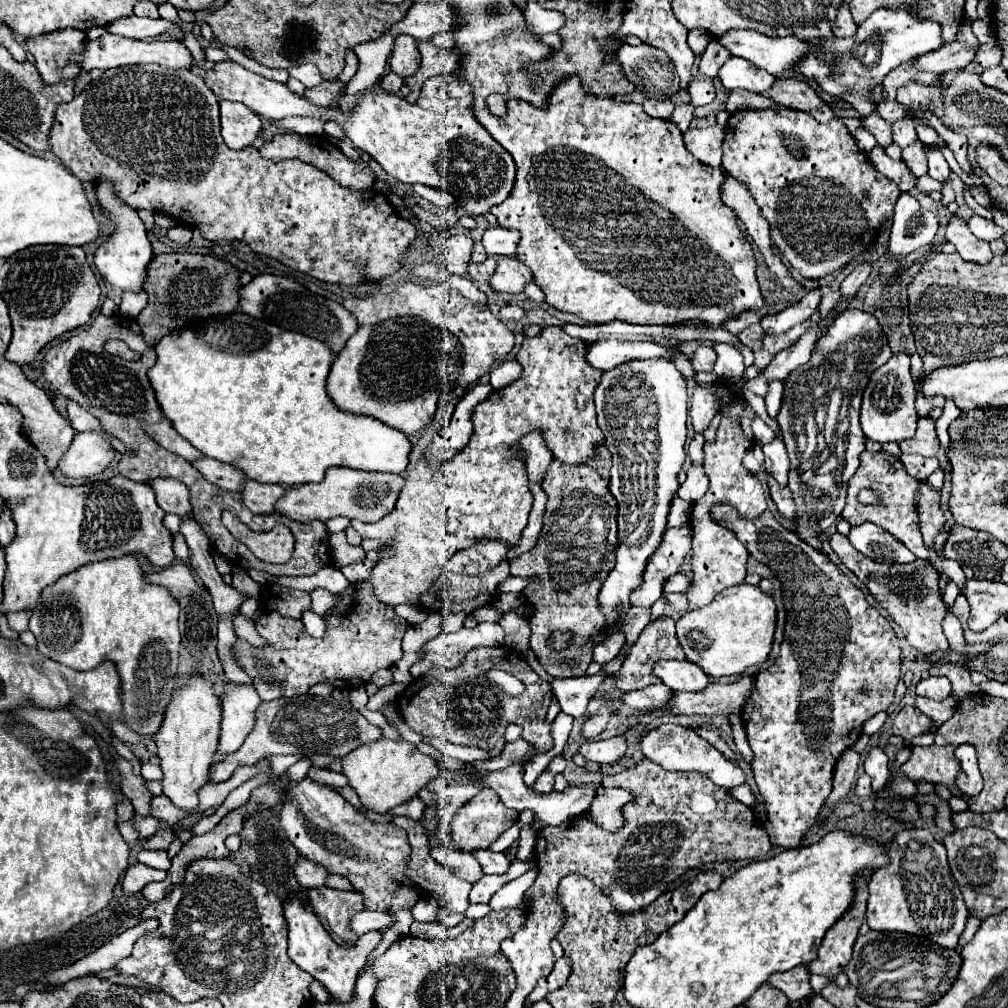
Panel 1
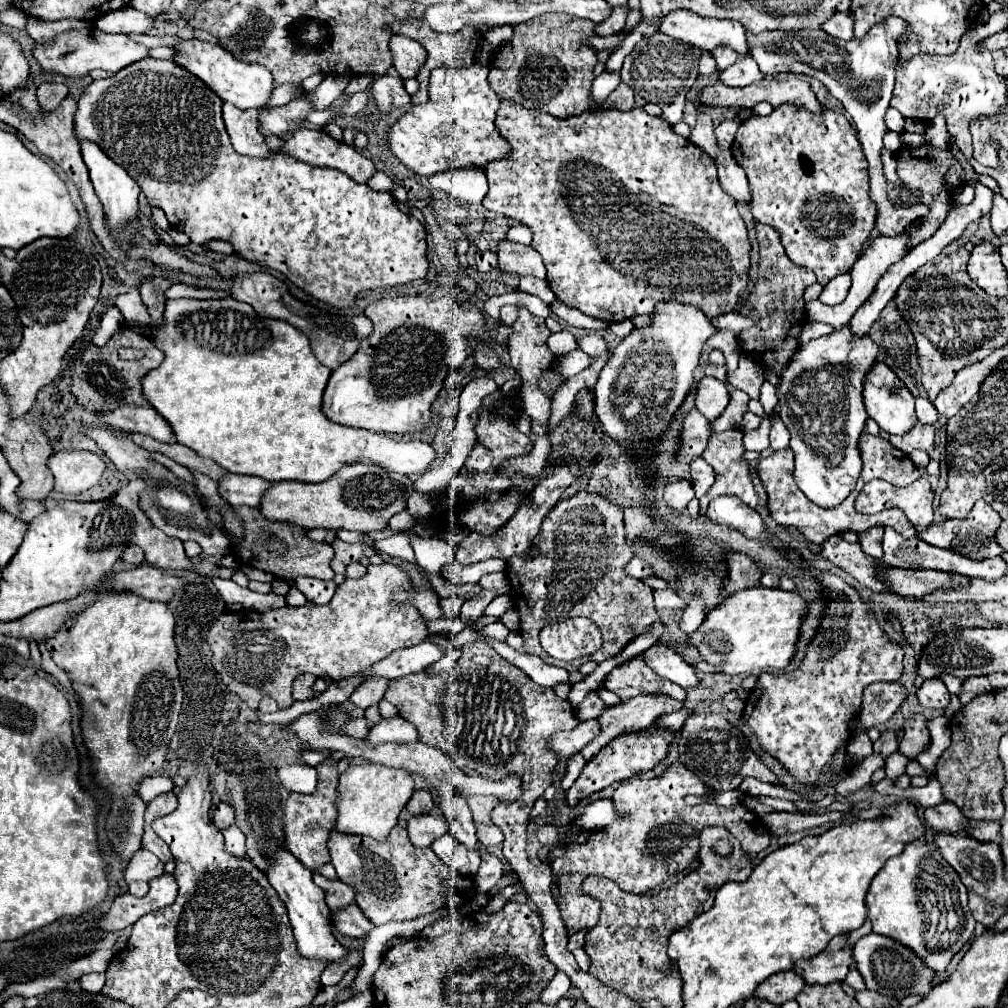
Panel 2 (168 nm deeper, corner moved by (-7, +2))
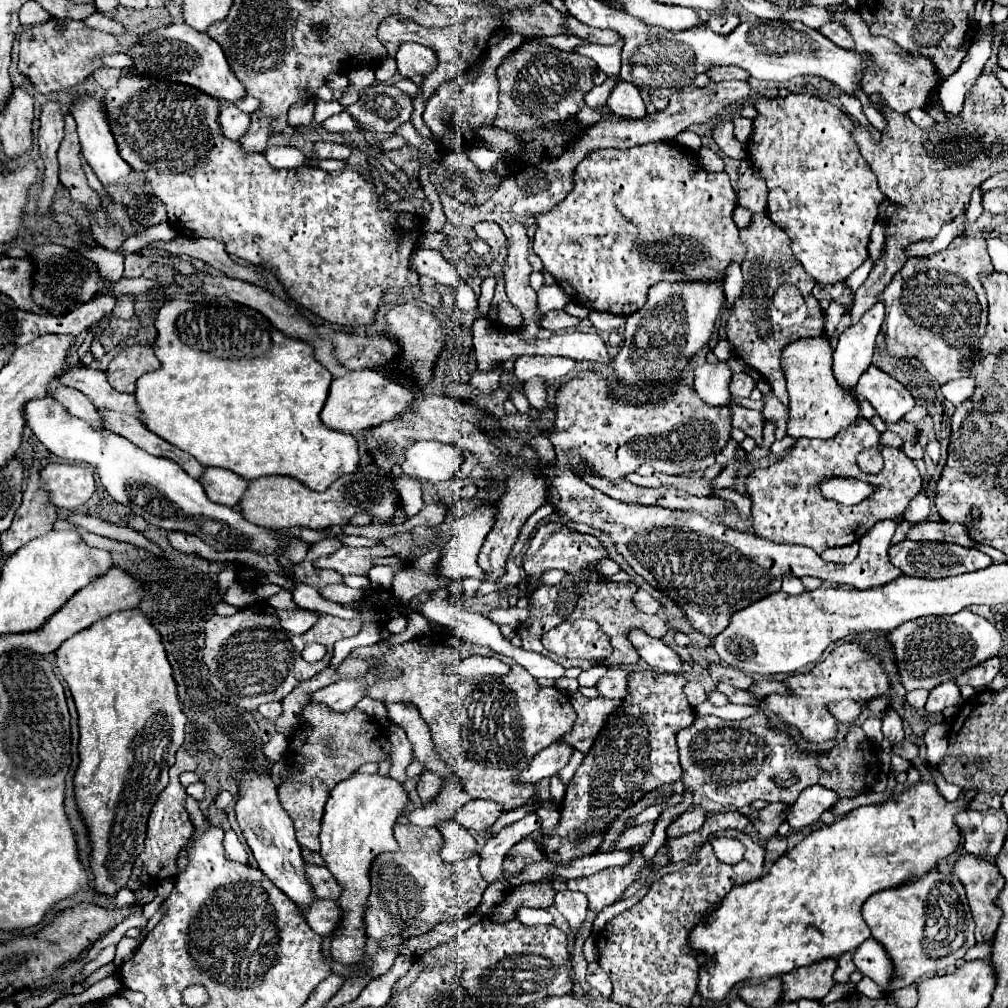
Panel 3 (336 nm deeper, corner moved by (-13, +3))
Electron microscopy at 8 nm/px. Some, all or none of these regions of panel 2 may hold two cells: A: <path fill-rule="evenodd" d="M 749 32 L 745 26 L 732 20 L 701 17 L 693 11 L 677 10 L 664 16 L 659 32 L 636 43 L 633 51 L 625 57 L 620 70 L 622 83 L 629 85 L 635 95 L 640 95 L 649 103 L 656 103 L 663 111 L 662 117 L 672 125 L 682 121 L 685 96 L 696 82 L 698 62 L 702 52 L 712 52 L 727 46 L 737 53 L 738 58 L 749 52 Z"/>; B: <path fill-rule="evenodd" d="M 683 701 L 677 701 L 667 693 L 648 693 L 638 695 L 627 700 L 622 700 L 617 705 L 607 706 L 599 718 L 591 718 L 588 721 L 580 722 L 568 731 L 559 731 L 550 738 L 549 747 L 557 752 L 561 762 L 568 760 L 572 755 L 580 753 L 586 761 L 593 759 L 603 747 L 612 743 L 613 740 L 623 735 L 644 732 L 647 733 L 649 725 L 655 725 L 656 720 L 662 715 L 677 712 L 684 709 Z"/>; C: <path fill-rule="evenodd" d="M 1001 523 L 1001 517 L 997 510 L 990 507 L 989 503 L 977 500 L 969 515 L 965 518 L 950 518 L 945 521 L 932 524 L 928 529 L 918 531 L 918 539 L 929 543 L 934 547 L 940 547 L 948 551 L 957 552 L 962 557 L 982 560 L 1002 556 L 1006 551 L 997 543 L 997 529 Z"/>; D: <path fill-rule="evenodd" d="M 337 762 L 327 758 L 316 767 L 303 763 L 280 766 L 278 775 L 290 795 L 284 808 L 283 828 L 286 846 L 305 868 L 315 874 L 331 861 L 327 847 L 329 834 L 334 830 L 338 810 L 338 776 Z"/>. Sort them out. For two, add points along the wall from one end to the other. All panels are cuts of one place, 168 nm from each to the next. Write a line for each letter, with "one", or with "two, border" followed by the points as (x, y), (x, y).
A: two, border (659, 32), (664, 32), (668, 36), (696, 46), (702, 51)
B: two, border (598, 718), (600, 732), (585, 744), (579, 752)
C: one
D: two, border (316, 767), (317, 783), (311, 793), (290, 792)

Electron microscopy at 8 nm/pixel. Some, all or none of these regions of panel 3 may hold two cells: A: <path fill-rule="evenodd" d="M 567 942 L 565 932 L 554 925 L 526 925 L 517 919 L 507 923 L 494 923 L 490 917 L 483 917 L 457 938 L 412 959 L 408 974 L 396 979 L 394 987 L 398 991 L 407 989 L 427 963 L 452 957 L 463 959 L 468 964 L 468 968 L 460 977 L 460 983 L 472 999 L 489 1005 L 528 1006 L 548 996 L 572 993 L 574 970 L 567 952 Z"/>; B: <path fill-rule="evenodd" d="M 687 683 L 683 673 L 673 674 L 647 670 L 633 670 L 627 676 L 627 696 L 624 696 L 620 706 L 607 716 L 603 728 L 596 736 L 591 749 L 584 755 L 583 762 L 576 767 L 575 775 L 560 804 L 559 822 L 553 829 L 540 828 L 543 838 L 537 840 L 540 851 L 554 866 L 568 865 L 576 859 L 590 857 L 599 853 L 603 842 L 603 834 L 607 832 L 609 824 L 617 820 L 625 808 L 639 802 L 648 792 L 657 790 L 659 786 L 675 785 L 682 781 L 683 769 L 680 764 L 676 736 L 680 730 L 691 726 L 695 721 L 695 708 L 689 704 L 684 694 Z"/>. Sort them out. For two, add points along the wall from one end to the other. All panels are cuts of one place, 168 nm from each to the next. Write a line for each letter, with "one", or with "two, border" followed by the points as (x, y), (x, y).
A: one
B: one

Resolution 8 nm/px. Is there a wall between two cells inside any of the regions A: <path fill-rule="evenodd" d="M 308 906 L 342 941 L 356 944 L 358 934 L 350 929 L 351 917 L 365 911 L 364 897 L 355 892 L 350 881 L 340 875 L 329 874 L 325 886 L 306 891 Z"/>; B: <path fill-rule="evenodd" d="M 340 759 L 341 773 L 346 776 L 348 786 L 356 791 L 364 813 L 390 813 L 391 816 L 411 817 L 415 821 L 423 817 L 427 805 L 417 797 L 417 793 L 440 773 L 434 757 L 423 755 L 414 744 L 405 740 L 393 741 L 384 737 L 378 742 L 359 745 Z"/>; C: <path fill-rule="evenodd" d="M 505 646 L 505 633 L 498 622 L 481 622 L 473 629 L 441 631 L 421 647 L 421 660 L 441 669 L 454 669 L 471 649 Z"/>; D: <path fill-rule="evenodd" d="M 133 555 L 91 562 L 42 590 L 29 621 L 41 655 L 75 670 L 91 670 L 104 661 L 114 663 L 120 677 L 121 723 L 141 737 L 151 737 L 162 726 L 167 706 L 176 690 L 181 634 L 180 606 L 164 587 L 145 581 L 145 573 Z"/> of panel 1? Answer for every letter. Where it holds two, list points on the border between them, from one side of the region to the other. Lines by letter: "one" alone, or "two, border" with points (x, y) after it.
A: two, border (325, 886), (342, 890), (353, 890)
B: two, border (416, 796), (405, 800), (388, 812)
C: one
D: one

